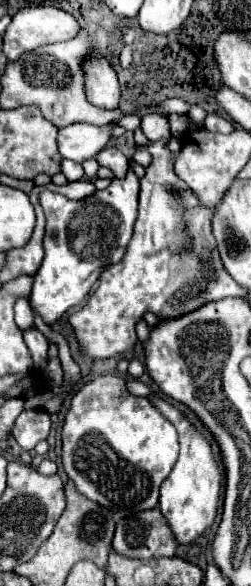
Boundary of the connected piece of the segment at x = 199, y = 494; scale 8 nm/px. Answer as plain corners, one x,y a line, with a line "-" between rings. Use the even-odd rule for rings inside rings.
150,398
150,402
160,410
160,414
172,422
172,426
178,430
180,440
180,456
172,470
172,474
166,478
166,482
160,488
160,512
168,520
168,526
176,538
178,544
190,546
198,536
202,536
204,530
208,530
216,518
218,504
220,504
220,492
224,484
224,468
218,456
212,452
212,444
192,428
192,424
166,400

